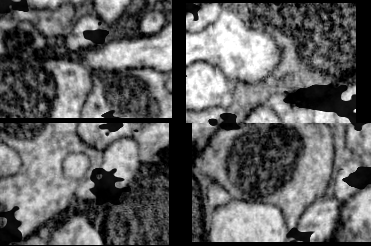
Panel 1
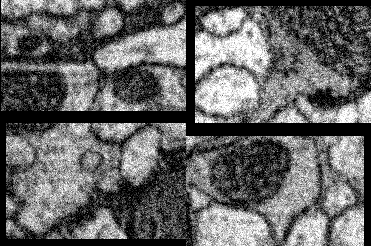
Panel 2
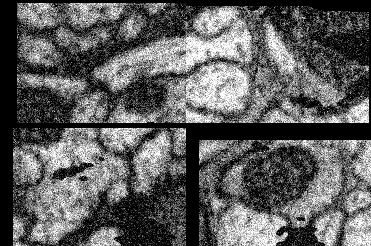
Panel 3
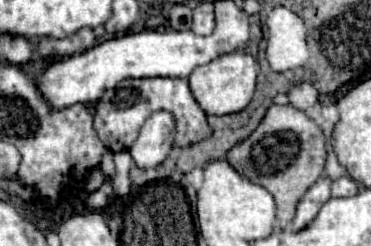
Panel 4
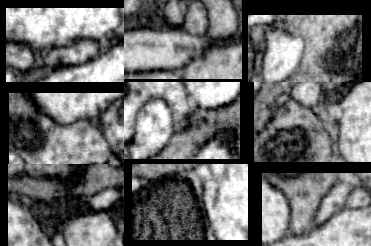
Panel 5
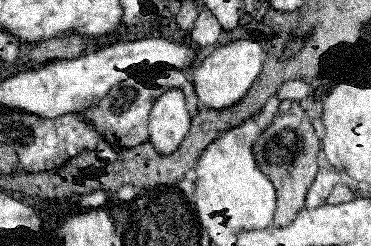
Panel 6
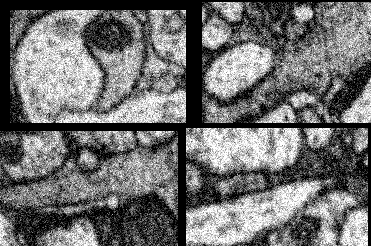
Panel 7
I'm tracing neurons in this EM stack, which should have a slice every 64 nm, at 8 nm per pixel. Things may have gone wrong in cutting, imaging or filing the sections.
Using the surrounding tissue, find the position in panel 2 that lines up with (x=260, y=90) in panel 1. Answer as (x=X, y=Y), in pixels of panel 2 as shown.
(x=287, y=93)

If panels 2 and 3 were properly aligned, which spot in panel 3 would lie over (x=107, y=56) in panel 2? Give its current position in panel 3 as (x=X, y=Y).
(x=122, y=68)

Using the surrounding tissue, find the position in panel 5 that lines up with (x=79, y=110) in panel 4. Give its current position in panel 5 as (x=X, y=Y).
(x=88, y=120)

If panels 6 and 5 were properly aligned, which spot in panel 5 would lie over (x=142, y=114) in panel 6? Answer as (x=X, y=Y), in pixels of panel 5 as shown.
(x=130, y=111)

